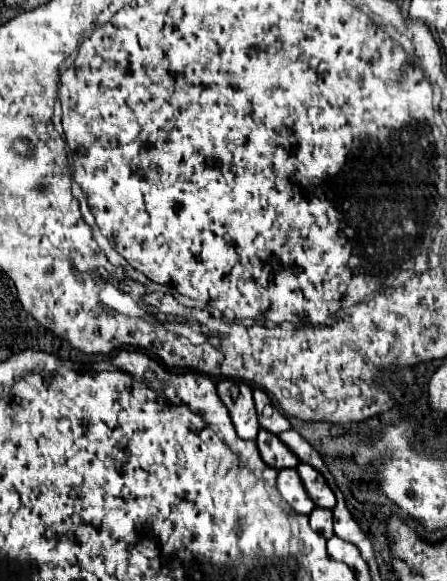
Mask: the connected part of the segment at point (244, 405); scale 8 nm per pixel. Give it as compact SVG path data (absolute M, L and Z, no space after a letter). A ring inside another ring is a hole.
M223 379L217 383L217 393L225 407L229 409L231 421L235 425L235 431L241 439L257 439L259 425L257 425L257 413L253 405L251 387L241 381L229 381Z

